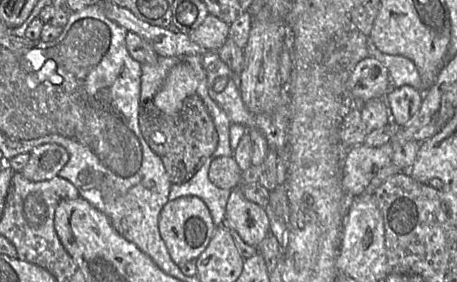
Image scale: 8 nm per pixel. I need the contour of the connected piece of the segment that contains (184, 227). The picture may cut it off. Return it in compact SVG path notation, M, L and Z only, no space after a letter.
M196 196L168 201L160 212L158 227L168 252L177 265L196 260L206 249L216 230L208 207L202 199Z

